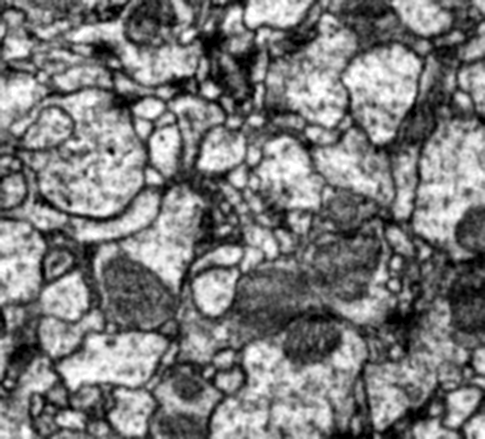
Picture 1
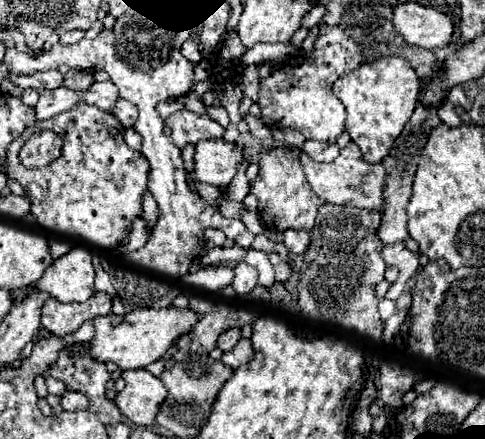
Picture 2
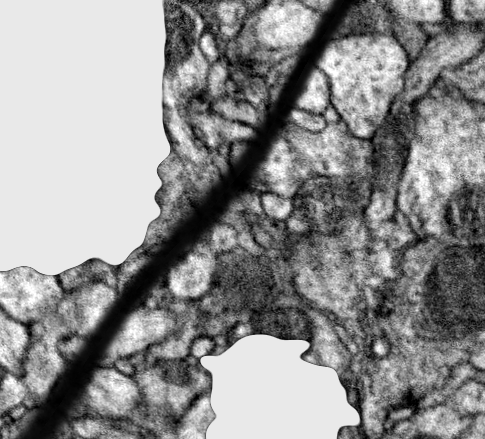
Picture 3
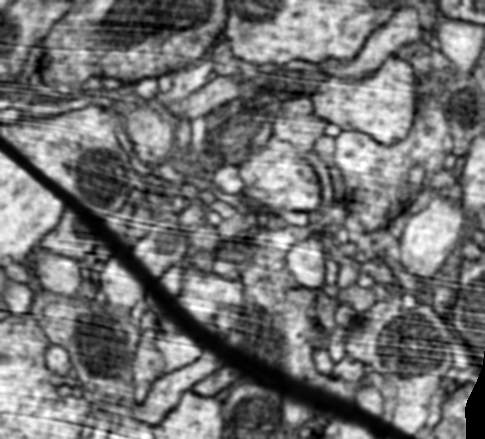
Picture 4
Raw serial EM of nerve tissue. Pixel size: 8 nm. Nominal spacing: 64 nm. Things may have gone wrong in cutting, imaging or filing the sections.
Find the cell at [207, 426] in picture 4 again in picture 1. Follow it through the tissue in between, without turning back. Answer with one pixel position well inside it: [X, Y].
[6, 257]

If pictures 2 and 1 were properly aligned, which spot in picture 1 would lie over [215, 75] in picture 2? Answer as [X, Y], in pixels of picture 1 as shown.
[219, 61]

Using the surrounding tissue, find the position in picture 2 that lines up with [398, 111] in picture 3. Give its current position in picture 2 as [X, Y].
[408, 134]

